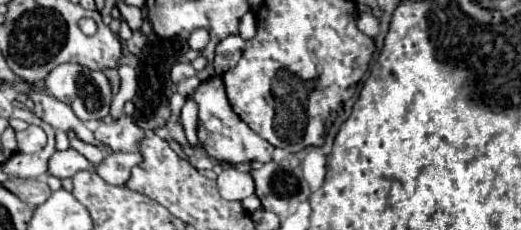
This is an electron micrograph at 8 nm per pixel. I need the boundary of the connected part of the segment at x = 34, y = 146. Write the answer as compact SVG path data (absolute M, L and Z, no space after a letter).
M28 127L26 131L16 133L20 153L36 153L46 145L46 133L40 127Z

